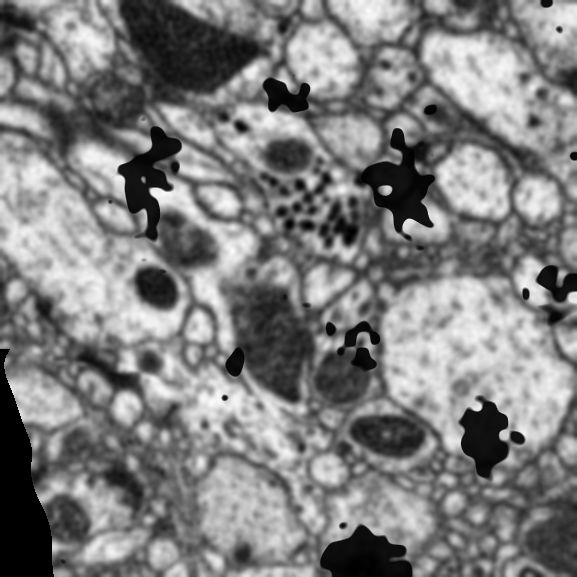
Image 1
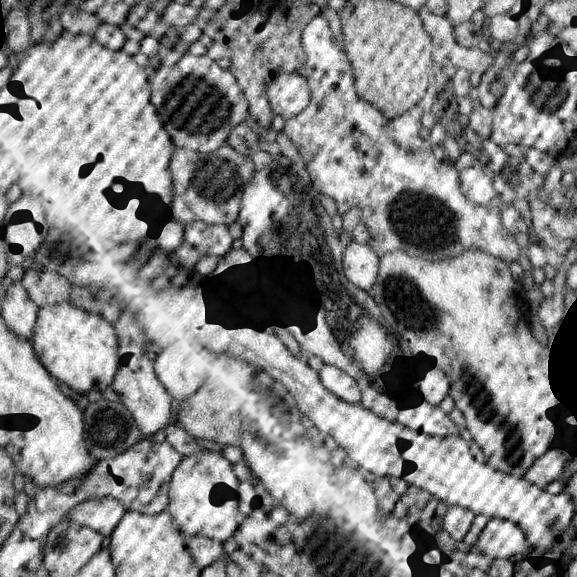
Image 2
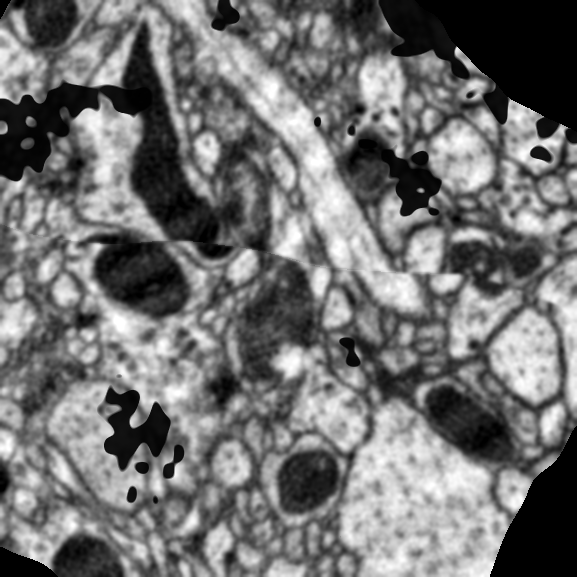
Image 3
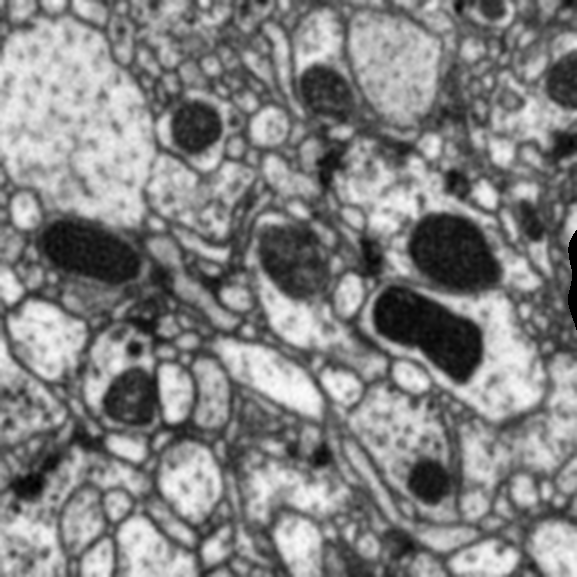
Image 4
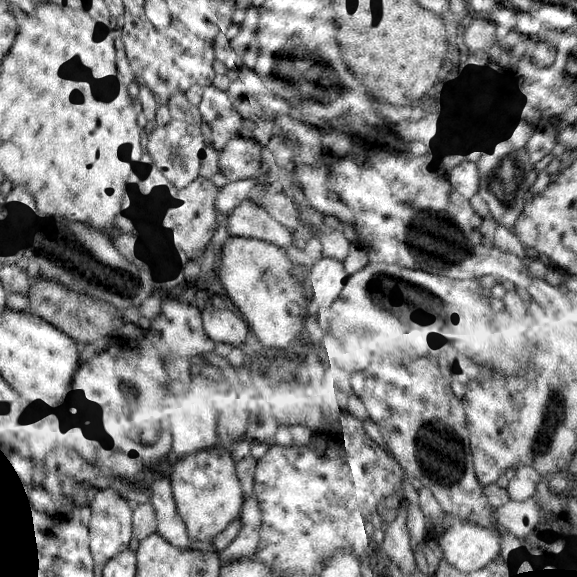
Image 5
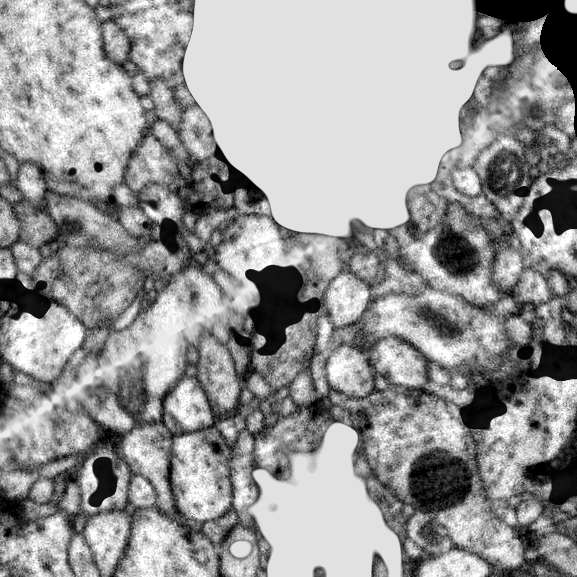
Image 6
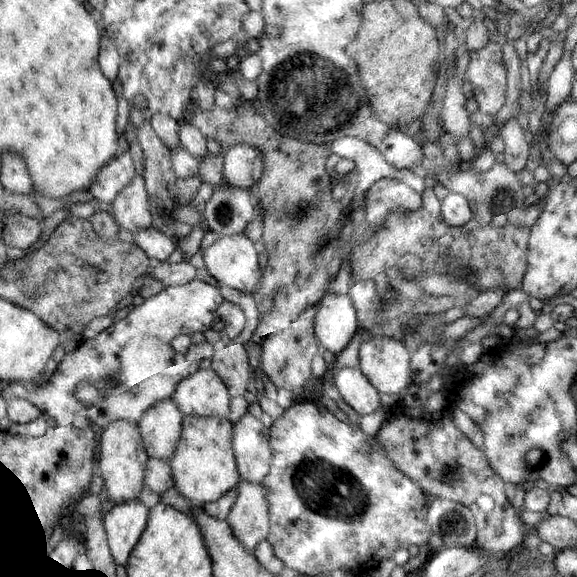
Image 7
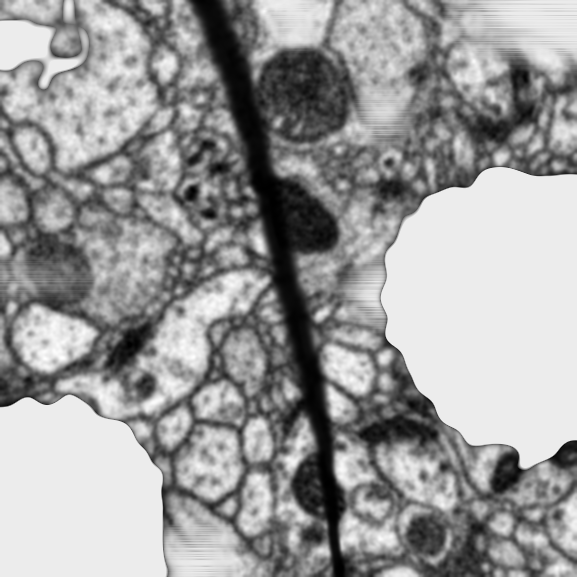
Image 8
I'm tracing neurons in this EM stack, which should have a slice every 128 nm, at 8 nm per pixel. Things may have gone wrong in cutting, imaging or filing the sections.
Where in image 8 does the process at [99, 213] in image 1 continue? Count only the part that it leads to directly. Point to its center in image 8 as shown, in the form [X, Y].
[349, 369]

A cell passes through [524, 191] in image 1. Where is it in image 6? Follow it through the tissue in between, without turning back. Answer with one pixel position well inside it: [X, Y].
[0, 266]

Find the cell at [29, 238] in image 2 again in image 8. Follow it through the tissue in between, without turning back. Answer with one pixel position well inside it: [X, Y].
[32, 148]

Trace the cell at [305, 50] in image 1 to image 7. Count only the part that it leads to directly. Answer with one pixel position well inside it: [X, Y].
[203, 468]

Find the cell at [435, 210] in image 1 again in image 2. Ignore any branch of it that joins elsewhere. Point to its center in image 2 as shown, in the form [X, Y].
[441, 465]

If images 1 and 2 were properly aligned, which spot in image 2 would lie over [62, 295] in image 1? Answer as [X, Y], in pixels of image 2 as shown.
[505, 306]

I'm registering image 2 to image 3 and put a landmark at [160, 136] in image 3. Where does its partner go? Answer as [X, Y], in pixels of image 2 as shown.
[468, 380]

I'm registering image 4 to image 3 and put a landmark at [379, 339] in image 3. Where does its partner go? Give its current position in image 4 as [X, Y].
[190, 290]

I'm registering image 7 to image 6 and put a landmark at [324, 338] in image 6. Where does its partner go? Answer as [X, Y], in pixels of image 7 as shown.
[324, 351]

